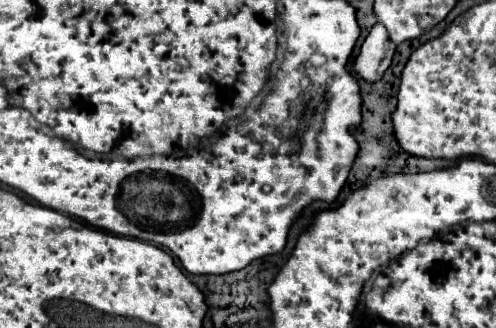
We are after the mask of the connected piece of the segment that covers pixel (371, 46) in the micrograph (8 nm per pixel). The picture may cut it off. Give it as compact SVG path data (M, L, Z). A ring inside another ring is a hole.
M374 24L354 62L354 72L364 80L376 82L384 76L384 72L392 64L394 52L396 44L388 40L388 30L382 24Z

